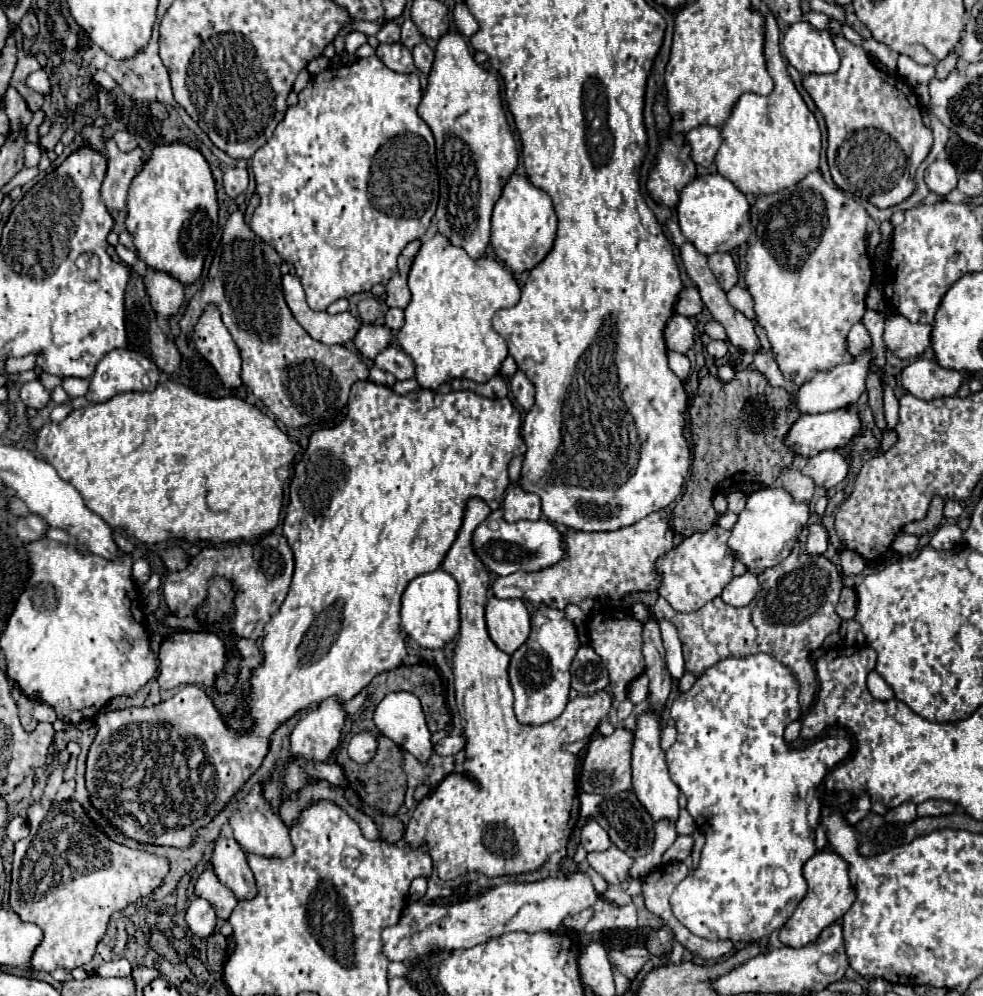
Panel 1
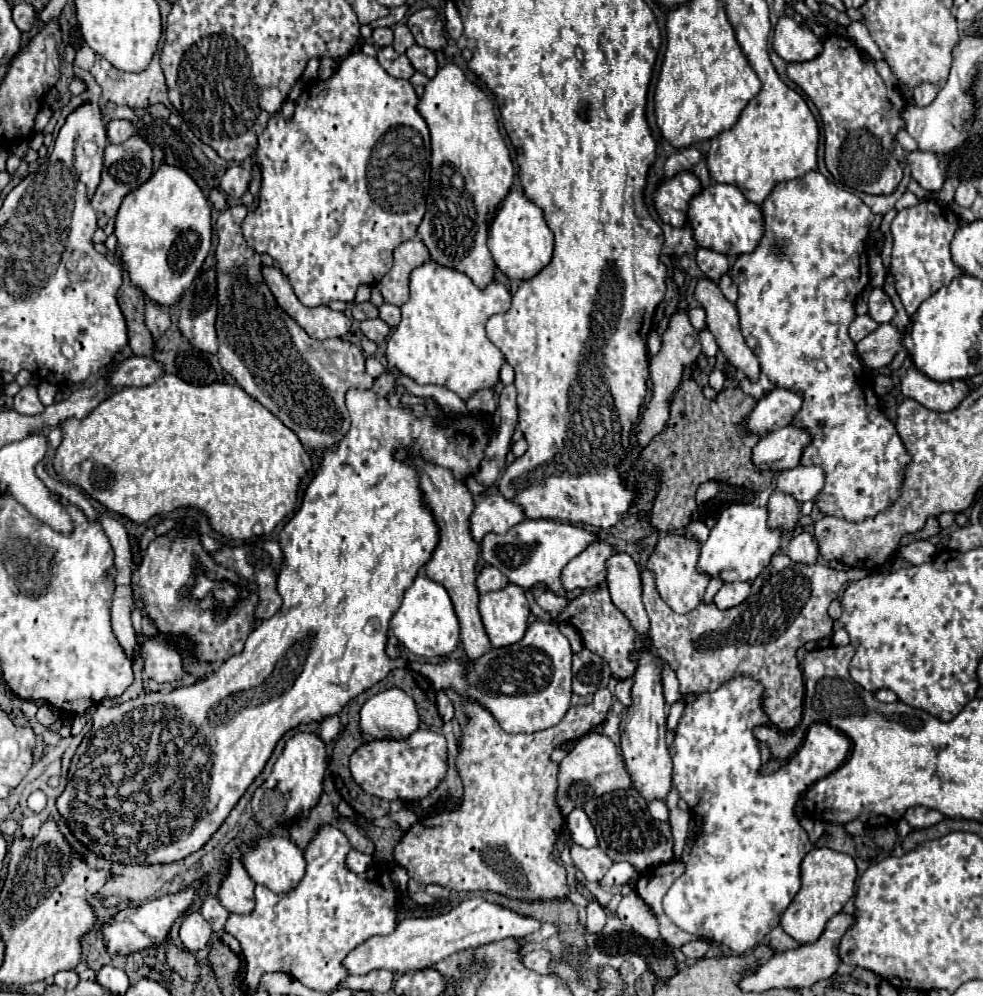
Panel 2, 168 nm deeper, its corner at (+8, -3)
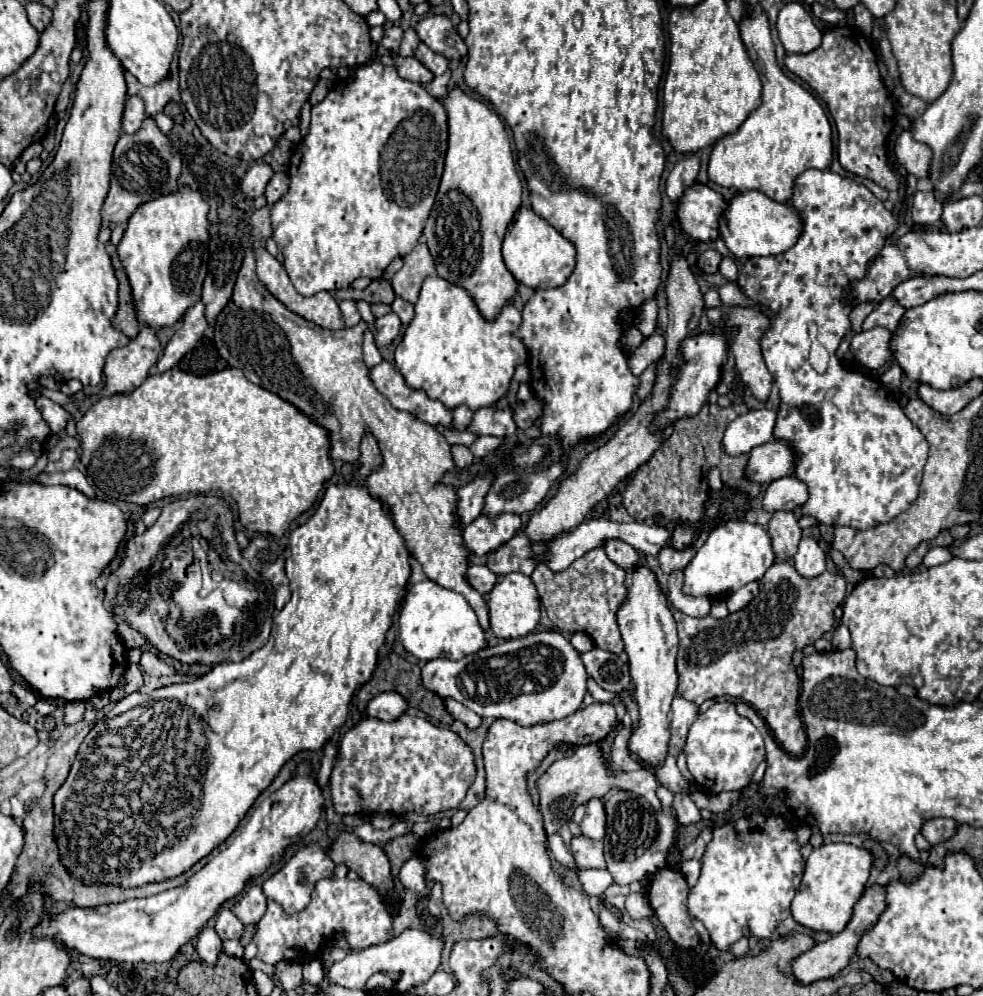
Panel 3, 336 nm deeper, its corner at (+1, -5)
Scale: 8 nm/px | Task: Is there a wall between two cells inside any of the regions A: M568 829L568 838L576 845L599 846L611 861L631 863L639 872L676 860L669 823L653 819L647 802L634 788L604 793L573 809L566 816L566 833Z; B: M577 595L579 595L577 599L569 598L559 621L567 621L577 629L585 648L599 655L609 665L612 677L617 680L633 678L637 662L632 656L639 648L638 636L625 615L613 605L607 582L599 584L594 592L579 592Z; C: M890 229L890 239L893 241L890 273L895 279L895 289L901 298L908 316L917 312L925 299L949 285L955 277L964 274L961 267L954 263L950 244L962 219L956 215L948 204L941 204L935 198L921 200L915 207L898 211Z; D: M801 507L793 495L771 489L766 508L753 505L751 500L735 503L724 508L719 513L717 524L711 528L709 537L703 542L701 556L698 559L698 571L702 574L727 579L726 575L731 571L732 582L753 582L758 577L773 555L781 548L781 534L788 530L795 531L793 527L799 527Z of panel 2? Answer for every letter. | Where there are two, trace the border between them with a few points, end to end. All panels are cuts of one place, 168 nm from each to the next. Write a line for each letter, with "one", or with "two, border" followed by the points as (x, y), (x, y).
A: two, border (582, 808), (581, 810), (592, 824), (598, 845)
B: one
C: one
D: two, border (767, 508), (767, 523), (771, 527), (777, 527), (782, 531)

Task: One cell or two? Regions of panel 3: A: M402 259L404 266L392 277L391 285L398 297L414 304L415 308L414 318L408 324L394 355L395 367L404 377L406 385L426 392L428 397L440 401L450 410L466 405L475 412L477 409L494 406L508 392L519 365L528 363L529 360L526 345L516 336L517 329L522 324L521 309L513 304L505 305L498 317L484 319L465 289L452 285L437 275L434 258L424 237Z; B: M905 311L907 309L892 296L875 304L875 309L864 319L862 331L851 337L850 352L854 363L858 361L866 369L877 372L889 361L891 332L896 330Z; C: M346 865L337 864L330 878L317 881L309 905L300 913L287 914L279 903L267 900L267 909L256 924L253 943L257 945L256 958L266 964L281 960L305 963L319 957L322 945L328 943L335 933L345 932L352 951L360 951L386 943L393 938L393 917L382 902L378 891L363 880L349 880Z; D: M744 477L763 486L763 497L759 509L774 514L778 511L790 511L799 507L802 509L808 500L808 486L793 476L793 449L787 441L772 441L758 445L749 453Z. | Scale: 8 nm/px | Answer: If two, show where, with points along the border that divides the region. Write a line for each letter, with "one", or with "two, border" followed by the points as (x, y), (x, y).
A: two, border (436, 274), (429, 276), (421, 284), (419, 295), (414, 304)
B: two, border (862, 330), (882, 326), (890, 332)
C: one
D: two, border (792, 476), (776, 478), (763, 486)

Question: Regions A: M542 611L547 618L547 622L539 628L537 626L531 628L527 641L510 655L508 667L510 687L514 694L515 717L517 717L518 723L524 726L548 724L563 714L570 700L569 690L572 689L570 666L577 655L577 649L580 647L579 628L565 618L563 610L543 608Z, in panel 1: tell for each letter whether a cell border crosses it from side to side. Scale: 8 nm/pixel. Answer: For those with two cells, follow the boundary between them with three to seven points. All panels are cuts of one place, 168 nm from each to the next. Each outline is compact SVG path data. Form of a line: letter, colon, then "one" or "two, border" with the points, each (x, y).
A: one

